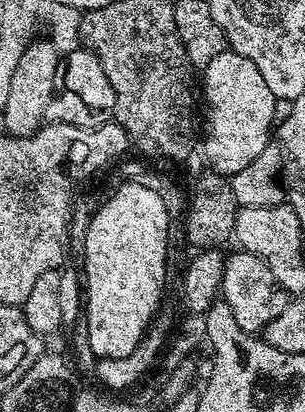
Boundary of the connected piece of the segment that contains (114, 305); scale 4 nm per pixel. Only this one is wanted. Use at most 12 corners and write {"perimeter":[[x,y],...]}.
{"perimeter":[[122,181],[87,228],[83,323],[131,356],[162,305],[171,217]]}

